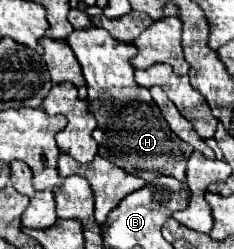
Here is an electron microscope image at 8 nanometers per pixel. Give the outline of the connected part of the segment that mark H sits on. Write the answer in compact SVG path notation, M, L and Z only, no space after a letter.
M75 29L67 37L73 53L77 55L83 77L87 83L89 101L105 101L113 107L119 107L123 113L93 113L97 119L97 129L93 131L95 141L99 143L99 155L113 161L117 167L125 169L131 175L143 175L145 171L157 171L161 175L171 175L179 181L185 179L187 159L193 153L193 147L183 143L163 119L159 107L155 105L149 89L135 83L133 67L129 59L137 55L137 49L129 43L117 41L105 29Z

